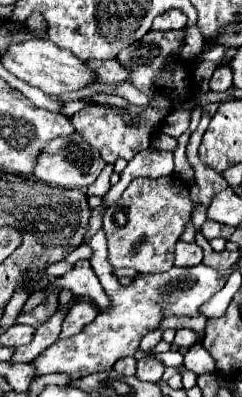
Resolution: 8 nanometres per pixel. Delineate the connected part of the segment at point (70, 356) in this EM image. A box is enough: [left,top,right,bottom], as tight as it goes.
[30,229,224,379]

